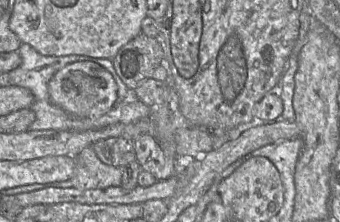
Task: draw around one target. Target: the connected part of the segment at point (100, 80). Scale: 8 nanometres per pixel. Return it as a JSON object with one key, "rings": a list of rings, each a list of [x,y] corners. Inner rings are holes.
{"rings":[[[79,61],[60,69],[48,83],[49,99],[55,106],[77,118],[98,118],[118,103],[118,89],[112,75],[92,61]]]}

